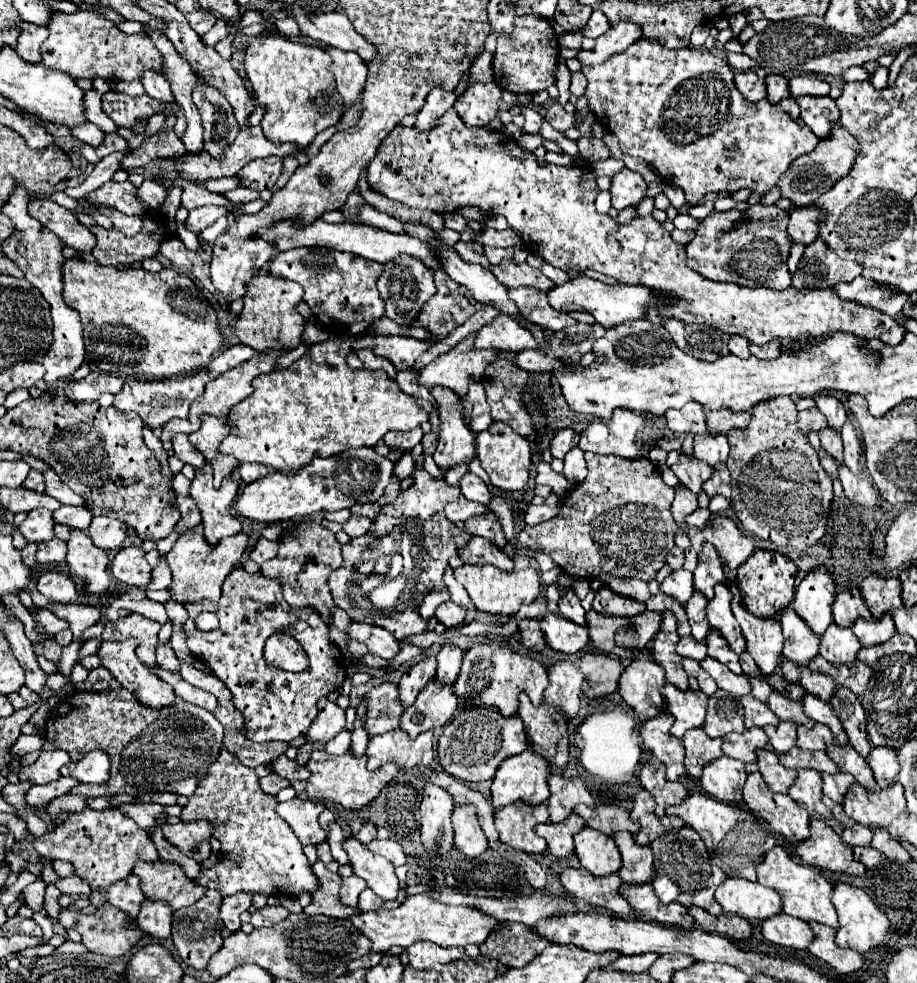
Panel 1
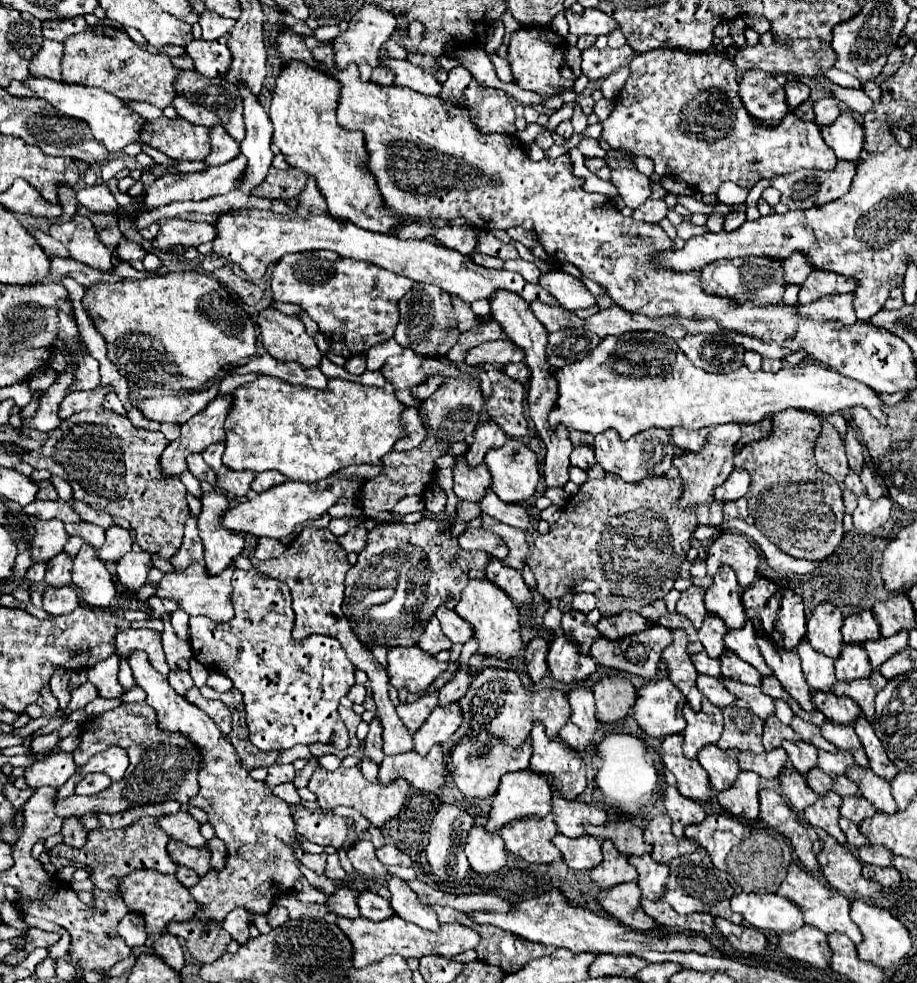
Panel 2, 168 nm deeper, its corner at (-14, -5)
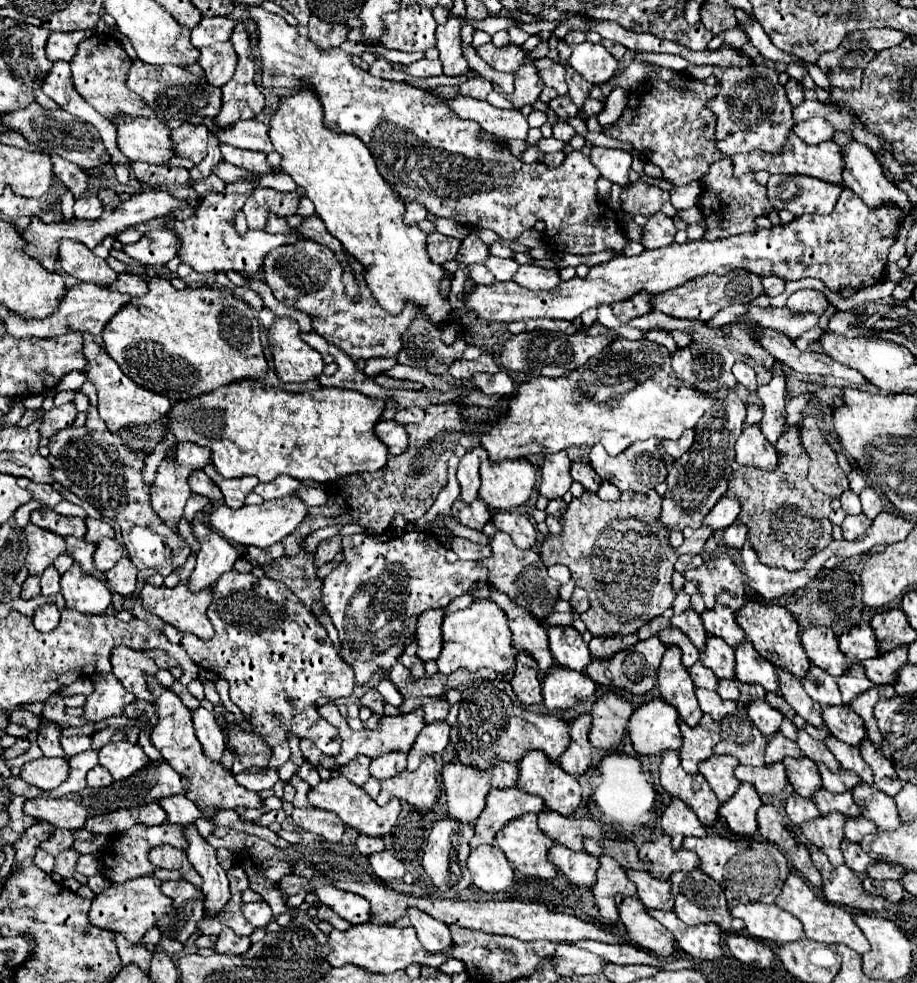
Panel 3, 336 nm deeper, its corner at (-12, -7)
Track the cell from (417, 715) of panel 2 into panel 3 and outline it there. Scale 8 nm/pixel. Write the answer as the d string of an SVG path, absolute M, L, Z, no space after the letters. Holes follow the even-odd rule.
M325 704L325 706L321 706L321 708L319 708L319 714L321 714L325 720L329 720L335 728L339 728L339 734L341 734L341 740L343 740L343 742L341 742L341 752L339 752L337 756L325 756L317 746L313 746L311 740L301 740L301 752L303 752L305 760L311 762L313 766L323 764L323 766L329 768L329 770L341 768L343 764L351 762L357 754L367 754L369 758L377 758L377 756L381 756L381 754L385 754L385 752L391 752L391 750L405 750L405 752L407 752L407 750L413 746L413 742L415 742L415 738L419 736L419 732L423 730L423 726L425 726L423 708L417 708L417 710L409 712L409 714L383 716L379 730L367 730L367 728L359 731L352 730L349 724L347 724L345 717L341 716L341 712L337 710L335 704Z

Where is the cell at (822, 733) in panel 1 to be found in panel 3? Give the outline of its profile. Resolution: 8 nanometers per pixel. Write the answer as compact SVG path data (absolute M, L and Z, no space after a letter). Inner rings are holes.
M819 764L819 774L823 778L823 788L827 788L829 792L847 792L861 782L861 778L855 772L849 772L849 770L829 772L825 764Z

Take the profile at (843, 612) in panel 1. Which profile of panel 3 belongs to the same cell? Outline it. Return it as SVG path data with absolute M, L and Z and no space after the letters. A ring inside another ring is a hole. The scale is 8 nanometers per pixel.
M869 624L845 628L839 636L839 648L849 662L863 662L879 654L879 644Z

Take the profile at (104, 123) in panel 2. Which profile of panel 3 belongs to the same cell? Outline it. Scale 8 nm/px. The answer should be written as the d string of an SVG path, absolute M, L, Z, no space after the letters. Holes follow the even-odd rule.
M117 114L119 124L117 126L117 146L119 150L131 160L131 162L149 162L149 164L161 164L167 158L175 156L173 144L171 144L171 130L161 124L157 118L131 118L125 114Z

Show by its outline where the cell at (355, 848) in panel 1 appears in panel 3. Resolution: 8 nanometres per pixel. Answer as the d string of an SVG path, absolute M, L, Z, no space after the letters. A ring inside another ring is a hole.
M409 908L407 918L409 918L411 926L417 930L417 938L429 952L435 952L435 954L447 952L447 948L451 946L453 940L451 940L449 928L443 922L435 920L433 916L427 916L419 908Z

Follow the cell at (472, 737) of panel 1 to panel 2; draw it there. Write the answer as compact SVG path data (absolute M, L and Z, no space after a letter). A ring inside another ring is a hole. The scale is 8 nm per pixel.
M481 730L479 736L473 738L463 738L451 752L447 770L451 772L455 786L461 790L461 794L471 800L479 802L483 798L489 798L497 792L499 780L507 772L519 772L529 768L529 758L531 758L531 744L525 742L523 746L509 746L507 742L499 742L497 738L491 738L487 730Z

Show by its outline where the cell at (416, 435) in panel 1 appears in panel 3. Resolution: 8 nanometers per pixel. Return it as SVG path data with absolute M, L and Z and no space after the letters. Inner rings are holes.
M381 420L375 426L375 432L389 446L389 452L393 456L405 452L405 448L409 446L409 434L405 432L405 426L403 424L397 424L393 420Z

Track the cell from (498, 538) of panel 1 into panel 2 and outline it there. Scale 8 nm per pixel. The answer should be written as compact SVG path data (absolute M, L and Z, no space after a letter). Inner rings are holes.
M467 528L459 536L459 546L461 550L467 550L467 552L487 552L489 556L499 558L499 560L507 556L507 546L503 546L503 542L495 538L495 534L483 528Z

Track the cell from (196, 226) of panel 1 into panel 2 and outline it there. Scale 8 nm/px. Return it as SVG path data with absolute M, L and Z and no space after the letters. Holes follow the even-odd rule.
M167 220L153 240L153 248L157 252L169 252L175 246L199 246L203 242L211 242L211 238L215 238L215 226L209 222Z

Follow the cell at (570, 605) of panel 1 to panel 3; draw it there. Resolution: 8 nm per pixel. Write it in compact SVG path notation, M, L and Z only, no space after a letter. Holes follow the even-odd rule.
M549 626L549 646L555 662L563 668L583 672L591 662L589 644L573 626Z

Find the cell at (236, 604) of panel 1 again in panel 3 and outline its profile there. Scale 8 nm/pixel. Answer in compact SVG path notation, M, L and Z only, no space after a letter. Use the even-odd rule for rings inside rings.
M229 570L215 582L215 596L209 606L209 620L215 628L215 636L209 642L199 640L193 634L185 634L181 644L191 660L209 672L225 678L231 684L231 702L249 716L249 724L267 746L289 742L293 736L309 738L327 756L337 756L341 750L341 738L323 716L317 716L319 698L343 698L351 696L357 682L353 670L335 654L335 648L321 622L289 592L283 582L257 578L253 574L241 574Z

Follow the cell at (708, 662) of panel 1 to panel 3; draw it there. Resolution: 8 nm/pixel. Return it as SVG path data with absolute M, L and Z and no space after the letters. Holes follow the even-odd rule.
M753 700L753 704L745 704L745 710L747 710L749 718L753 720L753 724L765 736L771 736L771 734L775 734L779 730L783 716L775 708L769 708L767 700Z

